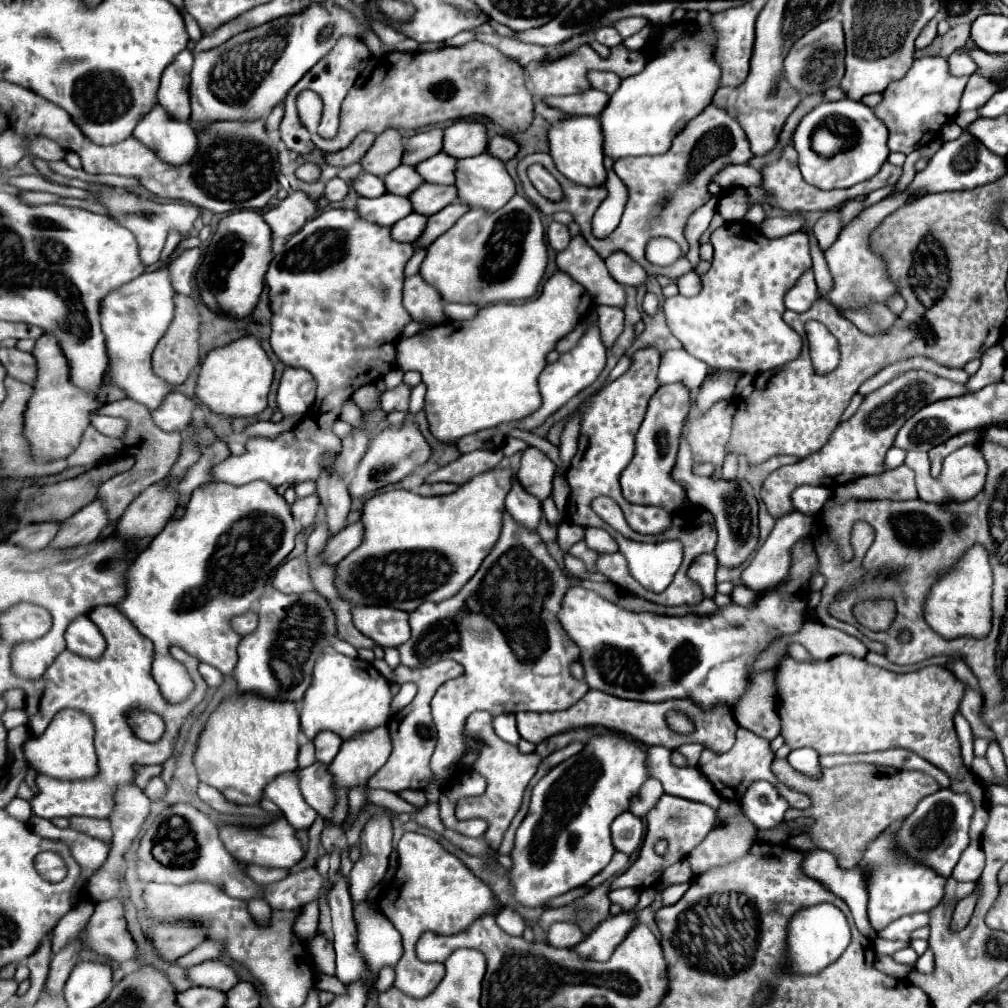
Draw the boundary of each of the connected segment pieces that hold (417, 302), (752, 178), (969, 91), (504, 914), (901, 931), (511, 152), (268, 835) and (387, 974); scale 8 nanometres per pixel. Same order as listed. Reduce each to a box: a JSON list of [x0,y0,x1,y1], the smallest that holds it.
[[404,275,446,325],[712,165,760,189],[960,75,1002,111],[496,905,526,935],[878,913,930,943],[488,135,518,161],[220,817,304,869],[378,967,396,993]]

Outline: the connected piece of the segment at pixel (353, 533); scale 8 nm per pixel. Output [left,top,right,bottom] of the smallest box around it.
[324,523,364,565]

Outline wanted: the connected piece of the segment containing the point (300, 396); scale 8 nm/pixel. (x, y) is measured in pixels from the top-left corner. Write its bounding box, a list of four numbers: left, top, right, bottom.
[278,367,316,417]

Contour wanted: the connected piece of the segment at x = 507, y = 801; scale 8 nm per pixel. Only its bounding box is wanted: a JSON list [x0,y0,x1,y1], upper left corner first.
[455,711,542,851]

